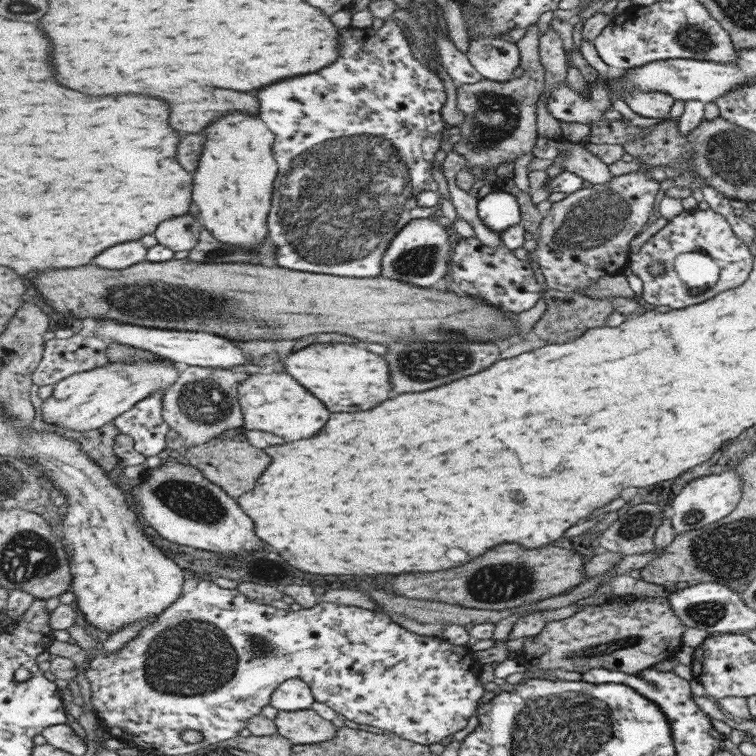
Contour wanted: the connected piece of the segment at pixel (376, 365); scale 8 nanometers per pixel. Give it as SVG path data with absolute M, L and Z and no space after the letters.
M313 344L281 360L299 384L311 390L331 412L371 410L391 398L391 376L384 358L353 344Z

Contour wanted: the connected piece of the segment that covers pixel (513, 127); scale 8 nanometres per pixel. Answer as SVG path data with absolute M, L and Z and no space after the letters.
M538 24L525 29L524 35L517 40L524 70L521 77L507 82L481 79L475 84L457 85L457 108L464 114L463 122L458 126L460 139L454 144L455 152L467 159L467 164L458 172L459 188L469 191L474 181L473 172L478 169L501 166L503 162L515 162L519 156L534 152L538 138L538 102L546 86L546 67L540 54L542 33Z

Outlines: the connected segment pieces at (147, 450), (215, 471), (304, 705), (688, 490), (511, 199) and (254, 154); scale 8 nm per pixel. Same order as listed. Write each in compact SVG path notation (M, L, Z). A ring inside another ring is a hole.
M157 391L150 394L145 400L138 402L133 409L121 414L115 420L115 426L123 434L128 434L134 440L134 448L137 452L146 456L157 456L161 450L165 450L165 436L169 434L170 426L164 418L164 396L165 391Z
M239 427L227 430L223 435L206 442L188 448L186 458L190 465L202 470L207 479L223 487L236 499L242 494L252 491L255 488L257 478L267 470L271 464L271 456L250 442L246 428Z
M293 678L283 682L278 690L275 690L271 698L270 706L281 711L299 711L312 709L317 700L309 684L301 678Z
M728 468L719 474L711 474L711 476L693 480L687 486L683 486L668 503L671 510L669 515L670 523L676 534L711 526L712 523L728 515L739 500L740 484L743 484L741 477L736 474L734 468Z
M493 191L478 202L479 218L500 235L523 220L518 198L506 191Z
M231 112L223 118L219 118L215 124L209 126L207 132L203 132L207 136L207 142L203 146L203 156L199 160L199 170L195 172L195 204L199 206L199 214L201 214L201 220L205 224L207 230L211 230L211 234L215 234L215 238L221 242L238 246L241 250L247 249L248 251L256 251L264 240L269 238L269 224L268 218L270 217L271 208L273 208L274 201L274 184L279 176L278 159L274 155L274 144L276 141L276 134L257 116L257 114L243 114L243 112Z

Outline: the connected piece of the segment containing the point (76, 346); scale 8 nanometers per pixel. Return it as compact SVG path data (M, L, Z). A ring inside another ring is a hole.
M75 333L72 337L66 338L66 340L54 338L46 342L41 364L35 370L35 374L30 377L33 378L33 382L38 387L49 386L49 384L54 386L60 380L69 378L69 376L73 376L74 374L87 372L88 370L101 368L110 364L109 358L107 358L107 348L108 341L93 334L81 336L81 334Z

